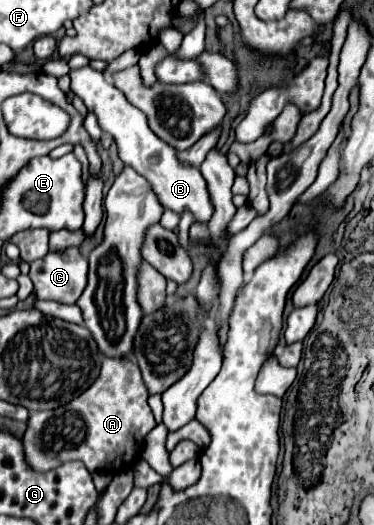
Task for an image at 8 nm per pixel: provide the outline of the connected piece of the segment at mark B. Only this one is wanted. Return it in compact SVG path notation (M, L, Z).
M83 66L83 68L71 70L69 78L71 78L71 92L75 92L85 102L87 110L91 110L97 116L101 130L109 132L115 138L119 148L119 158L125 164L133 166L139 174L143 174L151 182L151 188L155 196L159 198L161 206L177 214L183 214L185 210L189 210L195 222L207 224L211 220L211 198L209 198L207 184L201 172L193 166L181 164L177 160L175 148L167 146L163 140L159 140L151 132L151 128L147 126L147 118L143 118L143 112L135 110L135 106L127 102L125 94L117 90L111 82L107 82L101 72L93 70L91 66Z

